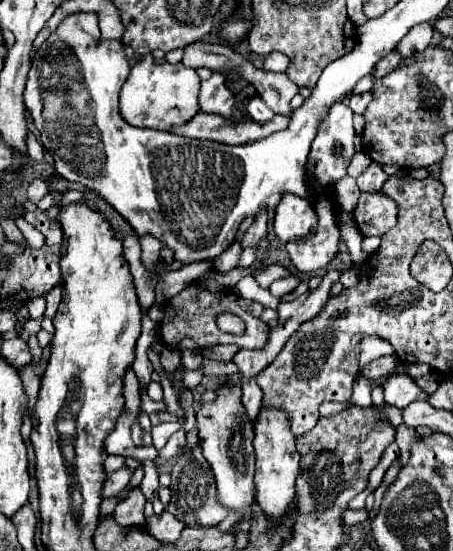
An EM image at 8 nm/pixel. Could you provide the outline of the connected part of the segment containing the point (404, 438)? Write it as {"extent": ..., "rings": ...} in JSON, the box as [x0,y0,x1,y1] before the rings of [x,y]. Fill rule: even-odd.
{"extent":[396,425,418,467],"rings":[[[400,425],[398,427],[398,433],[396,433],[396,443],[398,443],[398,447],[400,447],[400,465],[403,467],[404,463],[408,461],[408,451],[410,451],[410,447],[412,447],[412,443],[414,441],[418,441],[418,433],[416,433],[416,429],[412,429],[412,427],[408,427],[408,425]]]}

